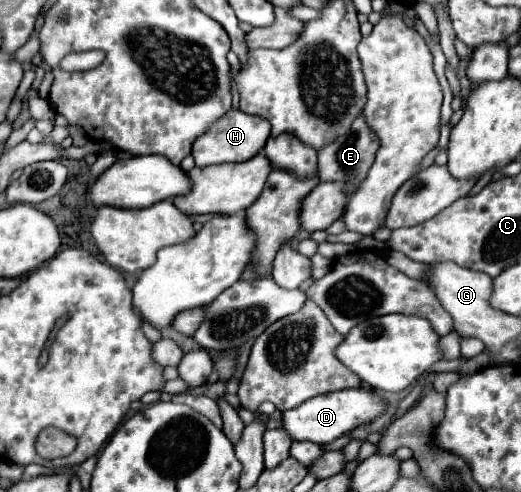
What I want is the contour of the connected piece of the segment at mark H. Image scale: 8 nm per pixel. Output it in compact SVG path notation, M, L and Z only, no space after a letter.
M231 108L225 116L213 122L195 142L191 156L195 158L195 166L213 166L223 162L243 162L261 152L267 138L271 134L271 124L261 116L249 116L239 108Z

